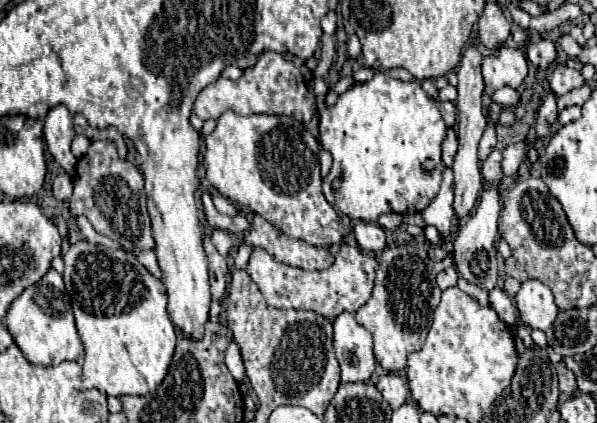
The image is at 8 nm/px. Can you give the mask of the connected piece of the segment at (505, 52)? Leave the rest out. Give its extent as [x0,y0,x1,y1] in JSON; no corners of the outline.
[482,45,528,95]

